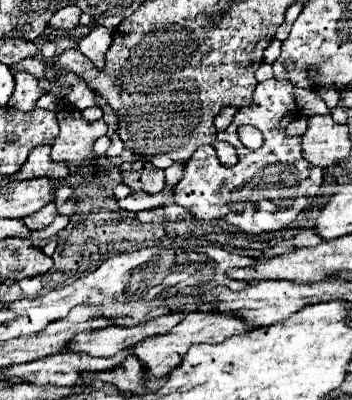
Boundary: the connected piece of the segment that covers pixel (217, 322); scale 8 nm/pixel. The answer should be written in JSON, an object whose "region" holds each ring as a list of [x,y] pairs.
{"region":[[[189,312],[185,316],[183,322],[179,322],[173,330],[165,332],[165,334],[157,334],[151,336],[149,340],[143,340],[141,344],[133,346],[133,354],[141,360],[141,364],[145,366],[145,370],[149,374],[153,374],[155,378],[161,378],[165,374],[169,374],[177,364],[181,364],[185,352],[189,350],[189,346],[199,344],[199,342],[207,342],[207,344],[221,344],[223,340],[237,336],[237,334],[245,334],[249,332],[251,326],[247,322],[243,322],[241,318],[235,318],[231,314],[215,314],[215,312]]]}

